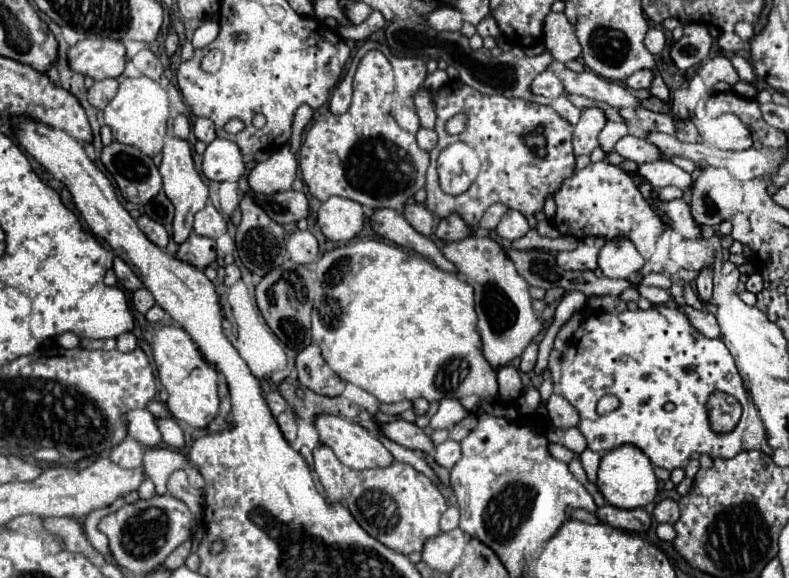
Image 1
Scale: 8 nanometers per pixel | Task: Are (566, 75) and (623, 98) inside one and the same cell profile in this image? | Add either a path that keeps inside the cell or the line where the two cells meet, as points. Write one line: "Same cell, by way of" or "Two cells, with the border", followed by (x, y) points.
Same cell, by way of (580, 87), (599, 87), (613, 98)

